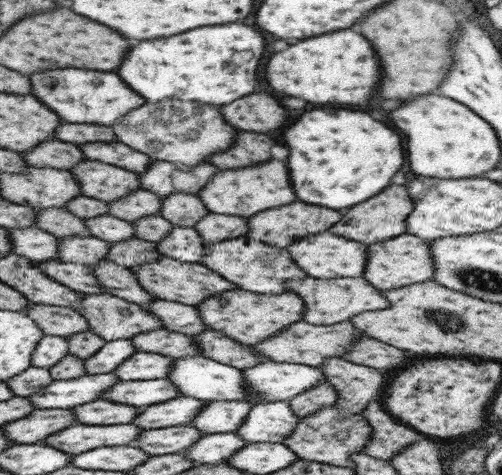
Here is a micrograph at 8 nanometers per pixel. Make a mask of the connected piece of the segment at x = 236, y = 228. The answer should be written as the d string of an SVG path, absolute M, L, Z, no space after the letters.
M209 212L196 222L193 227L205 245L212 245L225 239L236 239L246 236L249 227L246 218L237 217L233 214L216 214Z

